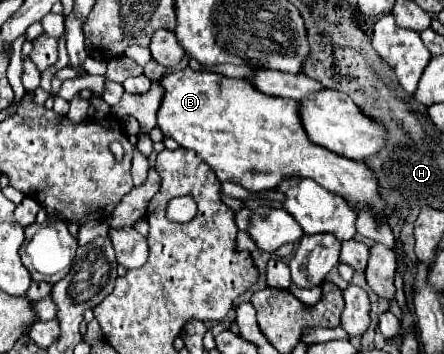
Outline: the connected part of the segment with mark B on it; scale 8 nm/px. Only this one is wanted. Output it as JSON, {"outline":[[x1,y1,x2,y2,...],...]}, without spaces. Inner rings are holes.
{"outline":[[183,68,169,72,161,78,161,84,165,88,165,96,161,102,161,108,157,112,157,124,163,130,165,136,171,136,179,142,179,146,193,150,203,162,207,162,217,178,221,182,235,182,243,188,257,192,265,188,275,188,283,178,289,176,309,176,323,188,327,188,333,194,339,194,355,214,359,214,361,208,371,210,379,224,385,224,385,218,395,210,391,204,387,204,385,198,379,196,379,178,375,170,371,170,365,162,355,162,349,158,343,158,319,144,313,144,303,128,301,122,301,104,295,100,283,100,275,96,267,96,259,92,251,80,247,78,227,78,217,72,197,72,193,68]]}

